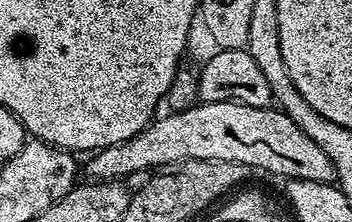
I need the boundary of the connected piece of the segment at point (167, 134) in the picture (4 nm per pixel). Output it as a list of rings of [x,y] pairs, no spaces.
[[[235,100],[231,102],[200,102],[188,110],[176,113],[168,112],[165,118],[157,117],[148,123],[148,127],[130,140],[122,140],[122,144],[110,144],[105,150],[97,150],[91,155],[88,163],[83,163],[82,174],[85,179],[93,182],[114,182],[122,180],[130,172],[143,170],[155,172],[161,166],[168,166],[172,162],[182,160],[230,160],[240,162],[246,167],[265,170],[268,174],[281,174],[284,180],[305,178],[315,182],[336,182],[334,166],[330,159],[314,140],[310,140],[298,124],[290,120],[290,116],[279,108],[267,106],[247,106]]]

